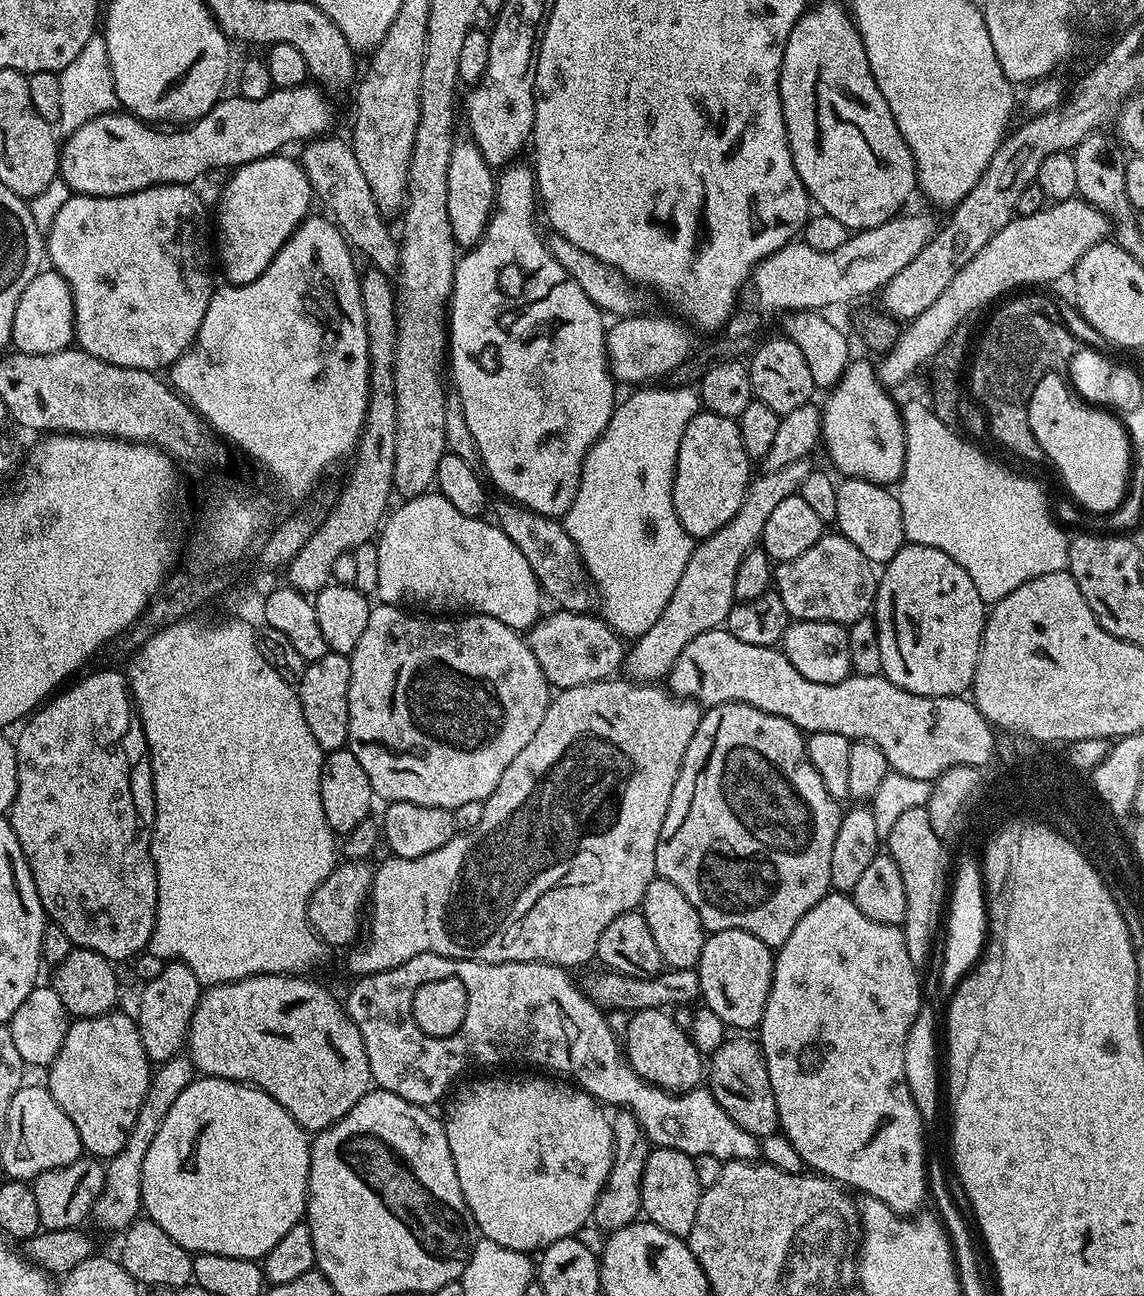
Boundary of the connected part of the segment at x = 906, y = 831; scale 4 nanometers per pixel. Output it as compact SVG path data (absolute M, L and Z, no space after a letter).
M927 807L905 810L894 822L890 834L886 837L887 855L898 862L902 873L902 882L906 886L906 918L903 922L906 950L910 953L910 962L924 966L932 952L932 939L942 928L942 913L946 908L946 880L944 884L944 847L930 826L930 814Z

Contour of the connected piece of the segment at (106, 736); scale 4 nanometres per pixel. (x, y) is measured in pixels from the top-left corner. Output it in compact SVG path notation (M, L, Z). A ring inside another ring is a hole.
M120 671L92 672L89 676L83 676L72 682L77 684L69 683L63 690L57 691L47 703L27 717L26 723L19 729L20 737L15 737L14 740L18 758L18 794L6 818L12 823L18 846L22 846L22 854L26 854L26 862L30 866L30 874L34 878L45 917L51 923L62 926L62 930L66 930L66 938L70 938L75 947L94 950L113 962L128 962L147 949L158 906L158 878L152 857L152 827L156 817L152 758L148 755L146 734L128 687L127 675Z

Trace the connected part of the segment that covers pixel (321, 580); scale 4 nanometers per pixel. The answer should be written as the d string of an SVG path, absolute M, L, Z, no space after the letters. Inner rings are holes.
M371 266L365 269L360 277L360 293L366 318L370 361L368 409L360 431L360 440L356 443L356 465L353 466L352 473L340 492L340 501L337 502L336 509L323 517L320 527L286 567L287 583L305 594L318 593L333 583L334 561L342 558L342 554L369 543L379 533L389 511L388 499L393 499L394 496L394 446L398 438L398 406L392 373L396 353L396 288L384 272Z

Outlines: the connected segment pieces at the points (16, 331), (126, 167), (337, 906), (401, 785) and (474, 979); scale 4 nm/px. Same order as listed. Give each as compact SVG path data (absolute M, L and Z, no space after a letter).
M42 270L22 290L14 310L11 347L28 355L54 354L69 347L74 340L74 306L70 286L54 270Z
M319 87L277 88L266 98L251 100L239 94L225 95L200 120L193 120L181 132L158 132L145 121L117 110L96 116L90 122L67 133L60 148L59 179L63 180L69 193L82 196L125 196L138 190L153 188L159 184L187 184L212 172L215 168L235 170L241 164L249 164L267 156L277 155L287 144L299 145L323 137L332 124L332 104Z
M345 859L337 863L329 876L318 886L318 890L314 890L314 894L308 900L308 921L325 945L332 947L333 944L336 948L347 949L357 943L362 932L362 913L372 895L373 871L371 863Z
M377 603L370 614L370 622L366 622L366 630L362 634L362 639L358 641L358 646L354 646L354 650L350 654L350 694L348 695L350 730L348 731L348 743L346 747L349 752L354 754L354 758L358 758L362 770L366 770L366 778L370 778L370 786L372 787L373 793L379 799L381 796L385 800L384 802L414 802L418 806L434 806L435 808L454 810L458 806L464 805L465 802L485 801L490 794L494 794L494 786L498 786L498 781L502 779L502 774L506 774L506 766L510 766L510 762L514 762L514 757L525 748L526 742L530 742L530 738L534 738L534 734L538 731L538 725L541 724L542 718L546 718L549 699L549 682L543 676L542 667L538 664L538 658L532 652L527 639L521 633L517 632L516 629L506 626L502 622L498 622L498 618L477 616L475 614L464 614L459 618L425 618L423 615L413 614L411 611L394 604Z
M422 954L418 958L410 958L410 962L402 962L402 966L394 966L394 970L386 970L385 972L376 972L373 976L361 976L355 981L356 985L348 992L348 1000L346 999L346 1011L348 1017L354 1022L354 1026L358 1026L358 1030L362 1034L362 1042L366 1046L366 1058L370 1062L370 1070L372 1071L372 1079L374 1081L375 1087L377 1089L389 1092L390 1094L398 1094L398 1098L406 1098L406 1102L414 1102L421 1106L433 1106L444 1096L444 1091L463 1074L467 1068L492 1068L488 1070L496 1070L499 1064L529 1064L529 1069L532 1070L547 1070L552 1074L559 1074L564 1078L571 1078L579 1087L583 1088L584 1091L590 1093L594 1099L597 1100L601 1105L609 1106L608 1104L613 1104L613 1109L623 1110L636 1119L638 1126L644 1132L645 1136L648 1138L649 1145L655 1146L657 1148L677 1148L679 1152L684 1152L686 1155L693 1157L698 1154L714 1154L714 1158L718 1158L721 1162L727 1162L730 1160L747 1160L749 1162L755 1161L757 1157L760 1156L760 1140L757 1137L752 1136L746 1130L742 1130L742 1126L738 1126L738 1122L734 1122L734 1118L730 1118L730 1114L726 1114L726 1110L722 1110L722 1106L718 1106L718 1102L714 1098L714 1094L708 1091L707 1087L701 1086L699 1088L692 1088L689 1092L667 1092L661 1088L655 1088L652 1084L647 1084L647 1082L639 1075L635 1070L630 1067L627 1062L627 1059L622 1051L621 1041L618 1039L617 1033L616 1036L612 1033L612 1028L608 1025L608 1020L603 1011L595 1004L589 997L582 991L581 985L580 988L571 980L569 973L565 969L560 968L557 964L535 964L534 962L510 962L509 964L483 964L477 960L455 960L454 958L446 958L445 956L439 956L438 954Z

